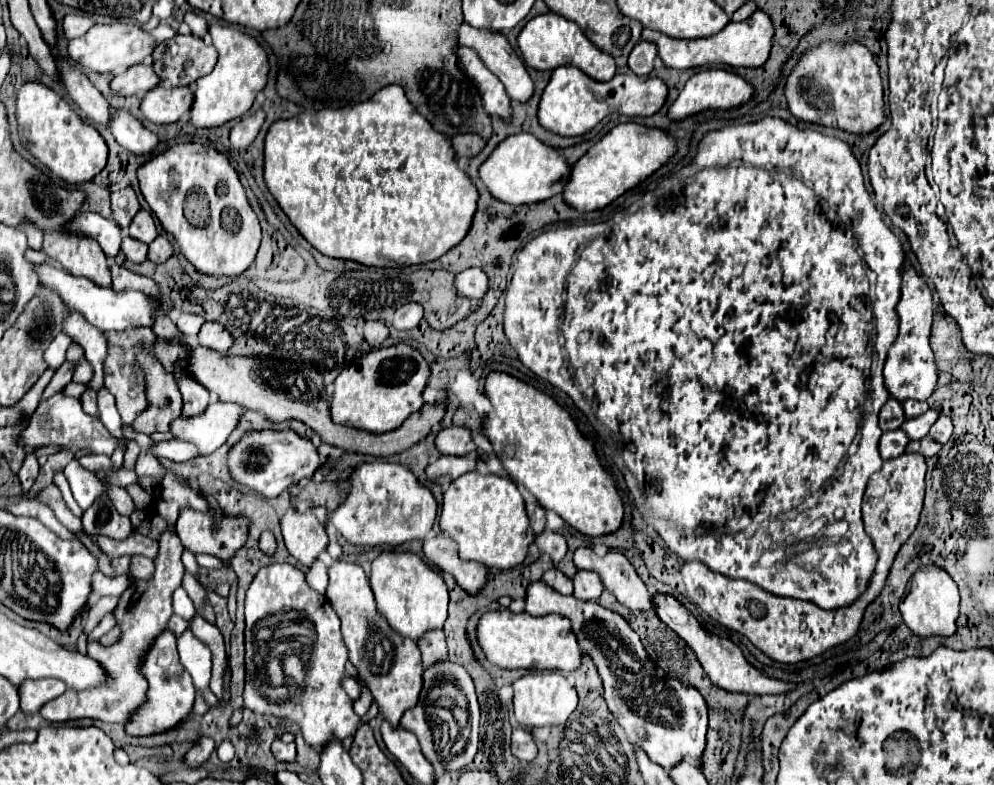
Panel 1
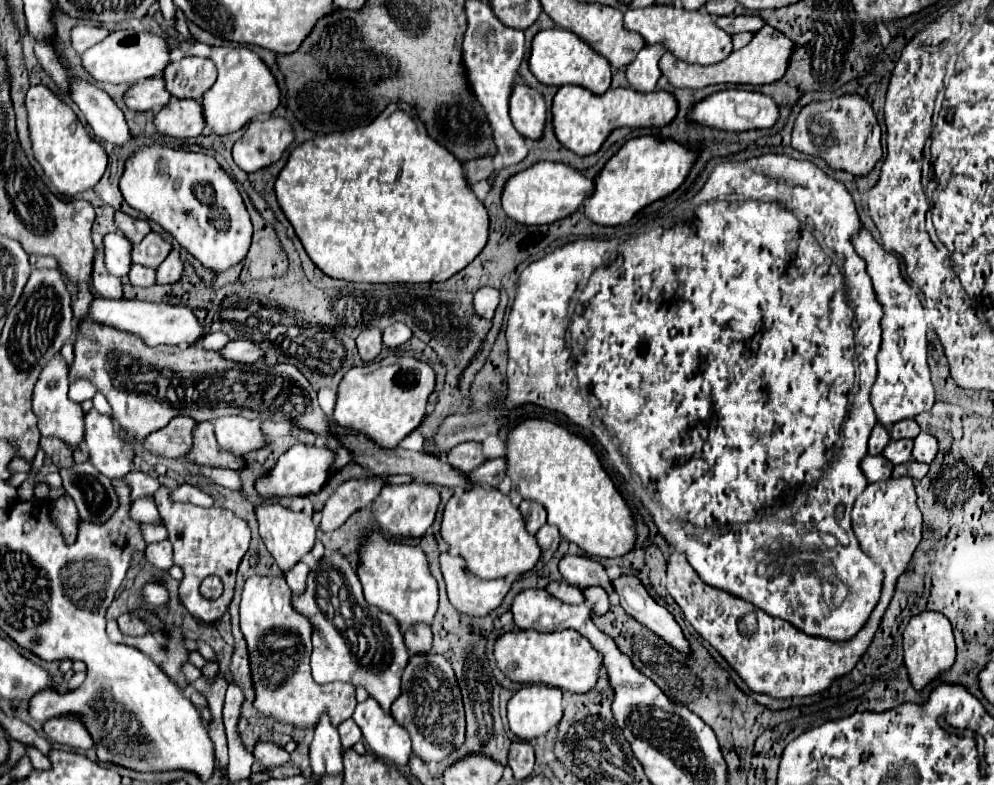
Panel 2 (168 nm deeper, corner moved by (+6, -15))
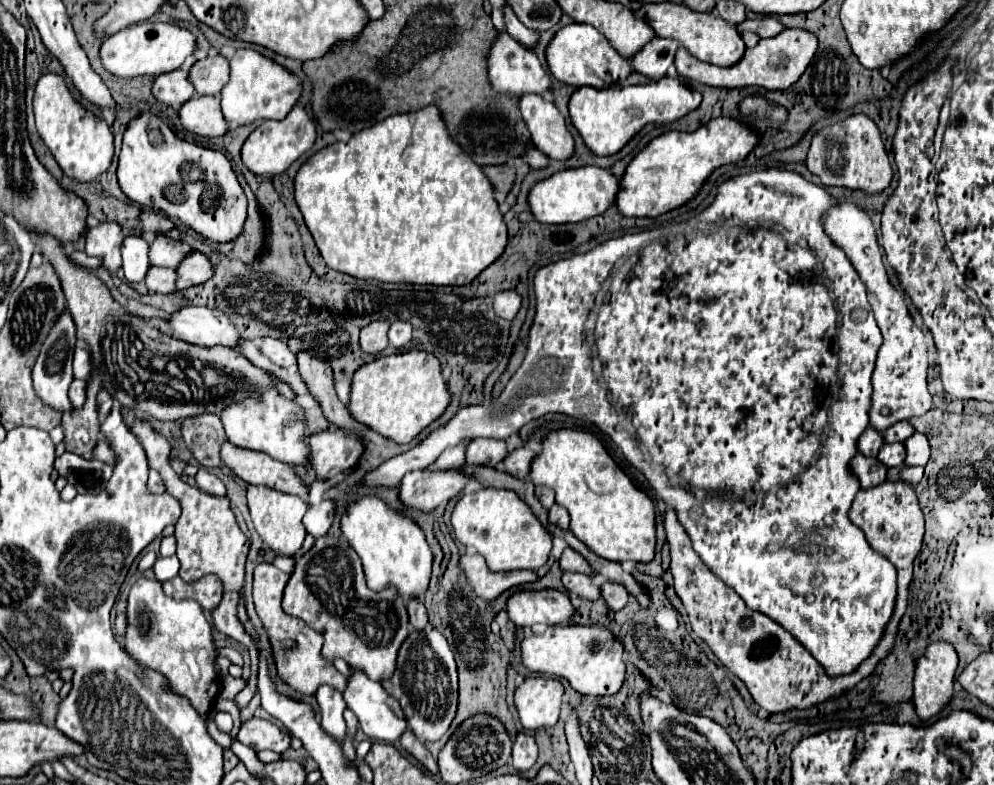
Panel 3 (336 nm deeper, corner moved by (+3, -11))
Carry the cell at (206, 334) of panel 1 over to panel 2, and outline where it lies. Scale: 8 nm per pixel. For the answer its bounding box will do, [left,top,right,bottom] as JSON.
[219,340,263,364]

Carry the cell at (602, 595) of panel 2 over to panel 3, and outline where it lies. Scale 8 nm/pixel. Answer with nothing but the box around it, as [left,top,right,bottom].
[602,582,628,610]

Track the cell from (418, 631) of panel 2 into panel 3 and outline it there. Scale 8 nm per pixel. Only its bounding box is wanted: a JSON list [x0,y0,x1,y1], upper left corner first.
[408,600,428,630]

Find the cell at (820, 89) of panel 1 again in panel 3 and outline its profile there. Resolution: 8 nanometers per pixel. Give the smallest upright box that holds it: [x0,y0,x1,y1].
[806,114,894,194]

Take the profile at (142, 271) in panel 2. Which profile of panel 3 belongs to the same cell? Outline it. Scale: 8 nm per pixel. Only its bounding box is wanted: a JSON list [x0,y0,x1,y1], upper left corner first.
[146,266,176,294]

